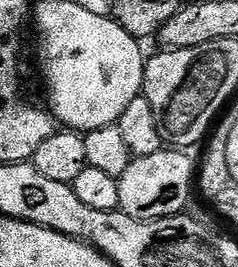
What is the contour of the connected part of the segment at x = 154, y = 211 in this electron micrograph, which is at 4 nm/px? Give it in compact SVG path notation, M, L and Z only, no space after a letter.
M161 148L154 156L133 158L126 172L119 178L120 209L126 216L139 222L153 222L159 218L174 218L184 210L194 198L194 162L187 158L180 148Z

